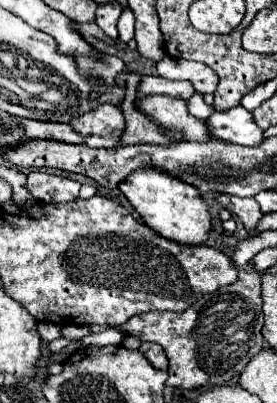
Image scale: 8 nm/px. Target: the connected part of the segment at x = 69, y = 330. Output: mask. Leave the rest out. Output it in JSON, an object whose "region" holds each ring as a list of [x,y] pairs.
{"region":[[[62,326],[62,338],[68,338],[68,340],[80,340],[88,334],[90,334],[88,326]]]}

